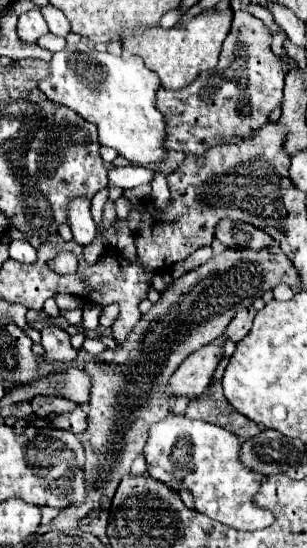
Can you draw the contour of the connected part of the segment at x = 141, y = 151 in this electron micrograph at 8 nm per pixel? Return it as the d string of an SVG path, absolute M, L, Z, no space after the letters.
M84 42L68 44L66 50L60 50L52 56L50 74L38 82L38 88L58 104L64 104L72 110L76 110L82 118L98 126L98 140L104 146L110 146L118 150L122 156L126 156L134 164L150 164L160 162L164 158L164 116L154 108L154 96L160 88L160 80L152 70L148 70L140 56L114 56L110 52L96 52Z

